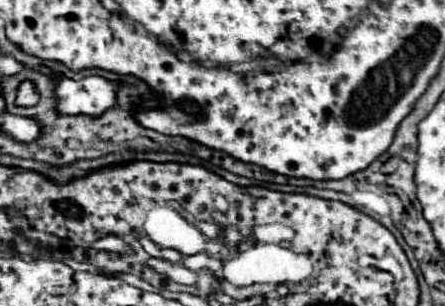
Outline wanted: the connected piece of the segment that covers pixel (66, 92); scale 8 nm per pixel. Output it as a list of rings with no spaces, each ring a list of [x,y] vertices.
[[[55,76],[57,112],[69,116],[101,118],[109,108],[117,104],[119,86],[103,76],[87,76],[83,80],[71,80],[67,76]]]

